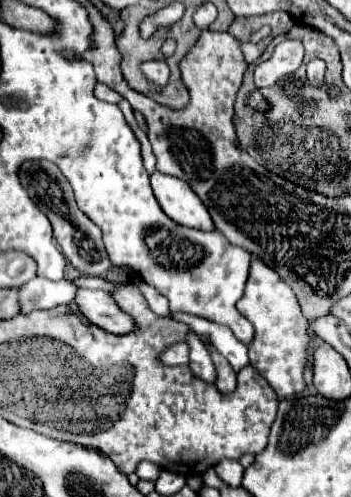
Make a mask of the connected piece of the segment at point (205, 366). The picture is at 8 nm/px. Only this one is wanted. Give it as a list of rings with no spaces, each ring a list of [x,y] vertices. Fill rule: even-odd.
[[[189,332],[187,336],[187,344],[191,346],[191,362],[189,368],[193,370],[193,374],[205,382],[213,382],[215,380],[215,366],[211,362],[209,350],[207,346],[201,342],[201,338],[195,332]]]

